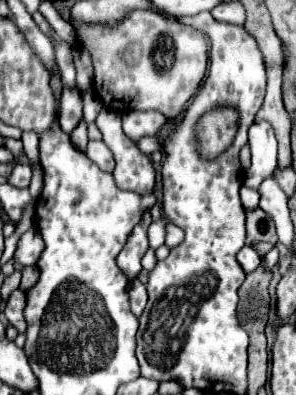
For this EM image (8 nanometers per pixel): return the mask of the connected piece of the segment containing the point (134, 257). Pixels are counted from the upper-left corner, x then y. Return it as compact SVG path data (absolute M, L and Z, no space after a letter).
M150 208L144 210L142 214L142 220L134 226L132 234L128 236L122 252L118 254L118 266L120 270L132 280L138 276L138 272L142 270L140 266L140 260L144 256L144 252L148 250L148 236L146 236L146 228L150 226L152 222L152 216L150 216Z

